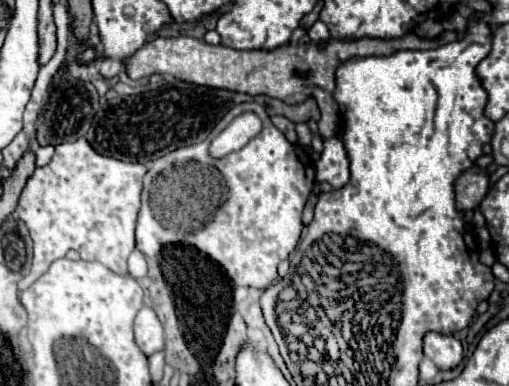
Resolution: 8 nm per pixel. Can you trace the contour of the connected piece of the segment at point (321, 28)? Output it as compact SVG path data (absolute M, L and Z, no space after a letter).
M317 20L317 22L309 28L309 36L311 36L311 40L323 44L323 42L329 40L329 30L327 30L327 26L325 26L321 20Z

